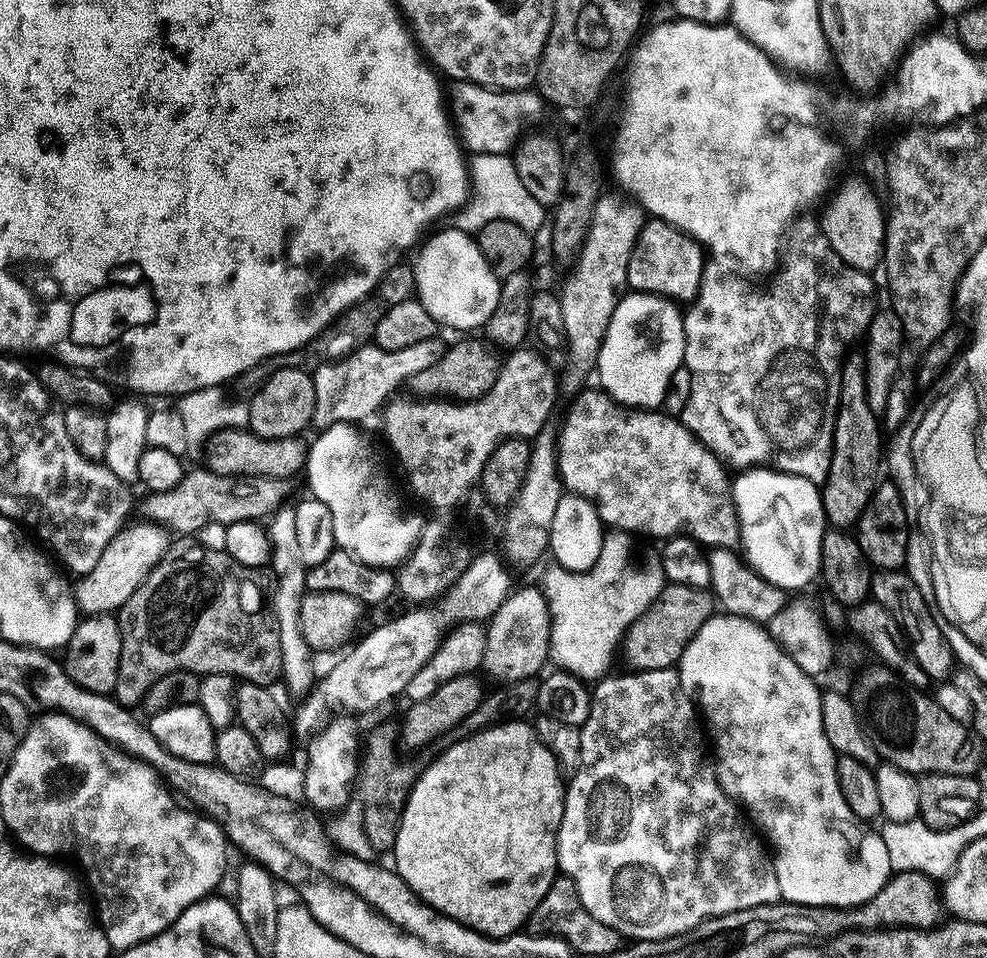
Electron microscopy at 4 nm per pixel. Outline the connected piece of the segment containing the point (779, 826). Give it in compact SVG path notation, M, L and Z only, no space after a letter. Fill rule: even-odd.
M727 614L714 615L702 624L702 630L690 638L678 671L682 690L686 690L706 725L722 790L737 805L748 807L747 815L770 841L780 900L849 909L859 908L874 898L893 875L890 854L879 831L859 820L846 806L846 798L842 798L836 773L838 754L830 746L830 738L826 738L822 726L822 688L816 685L819 683L782 650L765 625Z

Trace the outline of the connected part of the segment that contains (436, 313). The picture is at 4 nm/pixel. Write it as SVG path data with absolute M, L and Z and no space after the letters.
M459 226L451 227L441 232L433 231L419 245L414 259L414 296L422 306L426 306L426 314L430 314L437 325L444 327L445 324L448 328L457 328L460 334L468 334L471 328L483 329L490 314L494 314L494 306L498 306L501 277L492 271L490 262L486 262L477 237L462 231Z

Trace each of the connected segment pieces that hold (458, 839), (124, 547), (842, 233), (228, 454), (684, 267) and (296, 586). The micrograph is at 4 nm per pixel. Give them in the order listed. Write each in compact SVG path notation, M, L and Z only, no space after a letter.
M523 719L508 720L504 724L495 724L492 728L483 728L480 732L475 732L474 735L443 749L437 760L430 761L425 768L421 767L415 782L412 783L412 789L408 792L408 801L404 804L400 825L396 831L394 871L404 879L406 886L410 886L415 896L420 897L443 916L449 916L451 920L457 920L467 928L481 932L483 936L499 938L519 933L534 914L538 902L546 898L546 890L550 890L558 875L556 835L564 813L566 784L552 751L538 738L535 727L531 723L524 723L528 722Z
M132 522L121 528L110 546L106 546L106 550L102 552L102 558L98 558L98 566L75 581L76 607L81 613L115 613L128 601L130 594L134 594L134 590L142 586L150 570L154 570L154 566L158 566L158 562L167 554L170 547L169 533L161 525L139 523Z
M864 178L852 180L838 188L831 193L830 199L823 205L824 217L819 217L818 220L820 230L824 233L826 242L834 246L834 254L838 254L838 258L842 258L846 266L854 266L854 270L862 270L869 274L875 273L875 268L877 271L884 259L886 228L885 217L883 214L881 216L875 202L875 196L878 196L877 189Z
M224 428L214 433L202 448L203 463L214 474L223 476L269 476L275 480L287 481L305 471L308 463L307 439L300 436L286 438L262 438L245 428Z
M645 219L642 230L638 234L638 242L634 242L634 250L630 254L628 288L633 292L649 292L655 296L665 296L668 300L691 302L698 294L700 283L706 271L704 256L706 257L705 249L682 230L670 226L665 220Z
M284 504L276 510L269 519L266 531L271 542L272 558L270 568L276 574L274 596L270 598L270 610L274 623L279 630L279 645L282 646L283 684L287 690L298 698L305 697L315 687L316 673L314 674L314 650L305 640L301 631L301 604L307 592L305 574L307 568L302 560L299 541L295 535L294 514L295 507Z

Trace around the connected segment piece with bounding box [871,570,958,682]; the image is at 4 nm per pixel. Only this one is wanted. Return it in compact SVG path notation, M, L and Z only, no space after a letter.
M877 571L872 578L871 599L875 600L877 604L881 604L886 610L890 610L892 617L900 623L900 629L904 631L904 638L908 641L908 651L916 659L918 666L922 666L922 670L926 670L929 681L947 681L958 664L956 653L952 651L950 642L944 636L941 621L930 610L926 598L922 598L918 586L914 586L907 571Z

